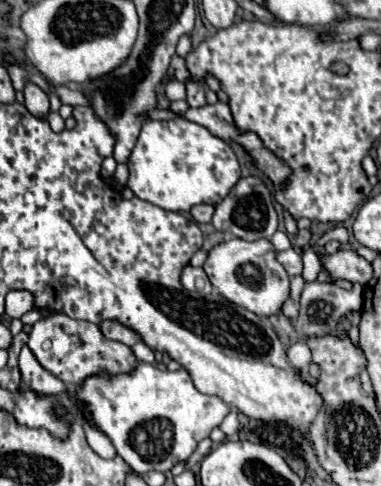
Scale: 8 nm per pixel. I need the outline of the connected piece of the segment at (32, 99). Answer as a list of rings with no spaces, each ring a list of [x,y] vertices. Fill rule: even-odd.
[[[28,83],[24,87],[24,99],[26,99],[26,109],[36,115],[36,117],[46,117],[50,113],[50,105],[48,105],[48,95],[34,83]]]

